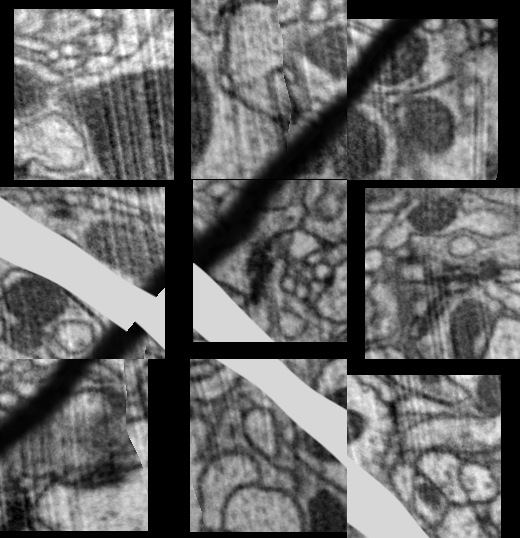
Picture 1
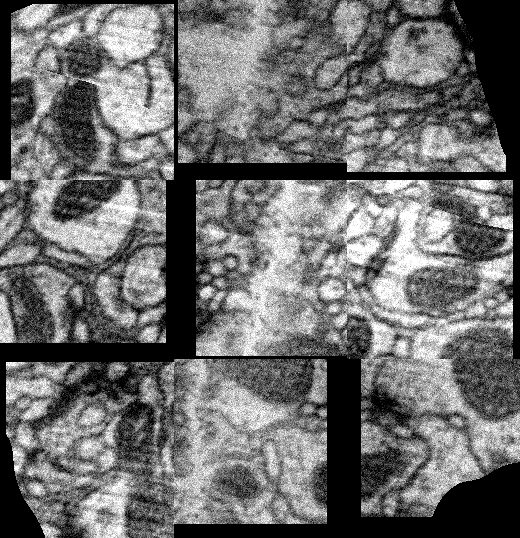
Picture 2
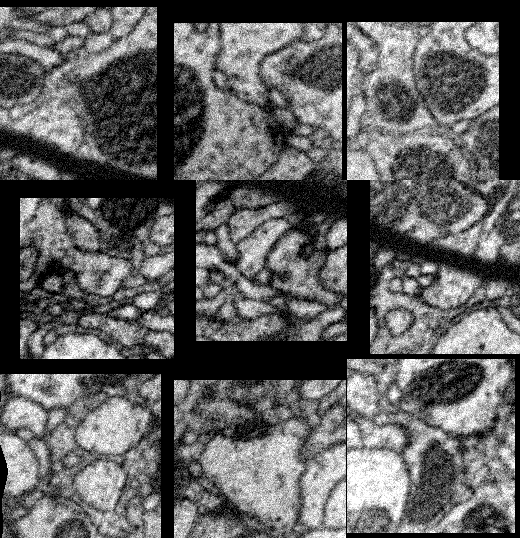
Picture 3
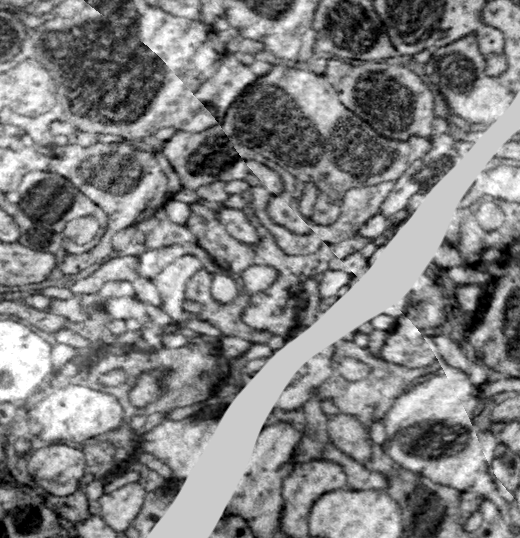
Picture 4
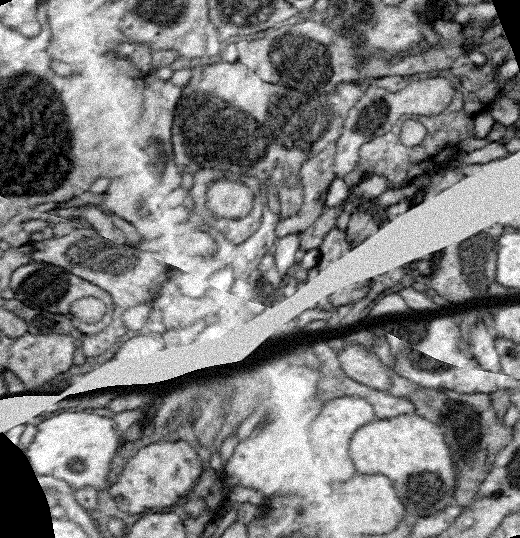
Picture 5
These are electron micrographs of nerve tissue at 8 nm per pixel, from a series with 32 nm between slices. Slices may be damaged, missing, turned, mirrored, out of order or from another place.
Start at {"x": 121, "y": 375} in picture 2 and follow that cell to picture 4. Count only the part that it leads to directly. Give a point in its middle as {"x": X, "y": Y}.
{"x": 445, "y": 255}

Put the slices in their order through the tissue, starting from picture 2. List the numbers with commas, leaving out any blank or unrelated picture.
2, 3, 1, 4, 5

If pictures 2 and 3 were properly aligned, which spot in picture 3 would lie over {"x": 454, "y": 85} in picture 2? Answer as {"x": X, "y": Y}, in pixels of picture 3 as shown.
{"x": 63, "y": 325}

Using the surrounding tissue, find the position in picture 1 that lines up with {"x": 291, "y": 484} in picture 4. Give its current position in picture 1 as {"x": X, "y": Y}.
{"x": 208, "y": 477}

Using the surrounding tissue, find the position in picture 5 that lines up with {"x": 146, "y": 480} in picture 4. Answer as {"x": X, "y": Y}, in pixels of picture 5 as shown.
{"x": 242, "y": 514}

